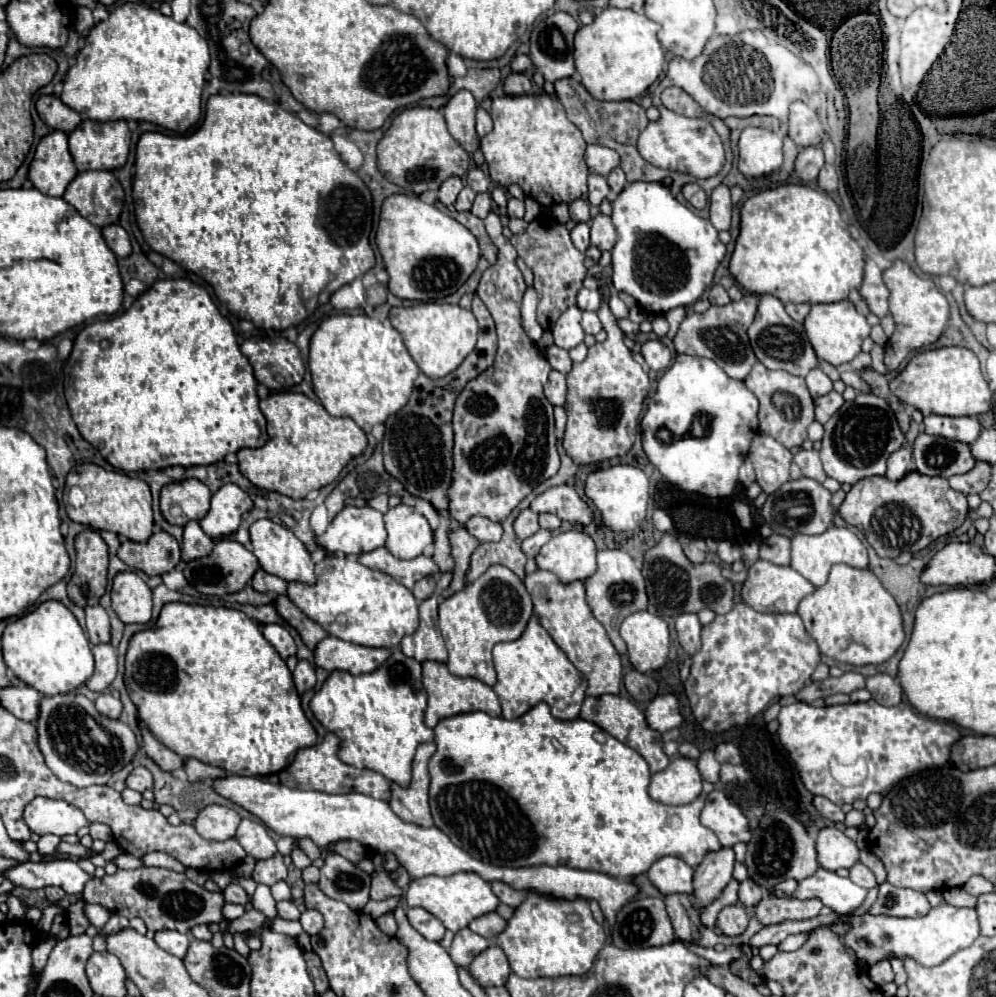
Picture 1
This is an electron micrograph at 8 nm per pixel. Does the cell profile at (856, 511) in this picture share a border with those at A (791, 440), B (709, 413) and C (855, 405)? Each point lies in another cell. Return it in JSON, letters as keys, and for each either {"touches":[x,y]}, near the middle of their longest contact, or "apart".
{"A":"apart","B":"apart","C":{"touches":[868,477]}}

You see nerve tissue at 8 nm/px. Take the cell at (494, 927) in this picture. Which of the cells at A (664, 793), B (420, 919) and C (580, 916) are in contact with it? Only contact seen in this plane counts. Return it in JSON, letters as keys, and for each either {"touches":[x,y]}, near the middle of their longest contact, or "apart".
{"A":"apart","B":"apart","C":{"touches":[500,931]}}

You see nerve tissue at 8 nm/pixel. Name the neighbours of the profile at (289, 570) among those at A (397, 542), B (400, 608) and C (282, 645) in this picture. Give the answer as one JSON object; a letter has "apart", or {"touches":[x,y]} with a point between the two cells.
{"A":"apart","B":{"touches":[303,581]},"C":"apart"}

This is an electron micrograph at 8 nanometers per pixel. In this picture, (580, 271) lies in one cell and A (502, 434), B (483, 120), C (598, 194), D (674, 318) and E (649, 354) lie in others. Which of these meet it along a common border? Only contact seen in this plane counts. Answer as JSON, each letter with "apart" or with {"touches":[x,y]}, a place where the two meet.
{"A":{"touches":[513,246]},"B":"apart","C":"apart","D":"apart","E":"apart"}

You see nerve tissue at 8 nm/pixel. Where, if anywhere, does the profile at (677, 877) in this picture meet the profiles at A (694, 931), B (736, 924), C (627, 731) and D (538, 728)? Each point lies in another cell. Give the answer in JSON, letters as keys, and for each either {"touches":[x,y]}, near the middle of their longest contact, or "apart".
{"A":{"touches":[678,892]},"B":"apart","C":"apart","D":{"touches":[670,855]}}

